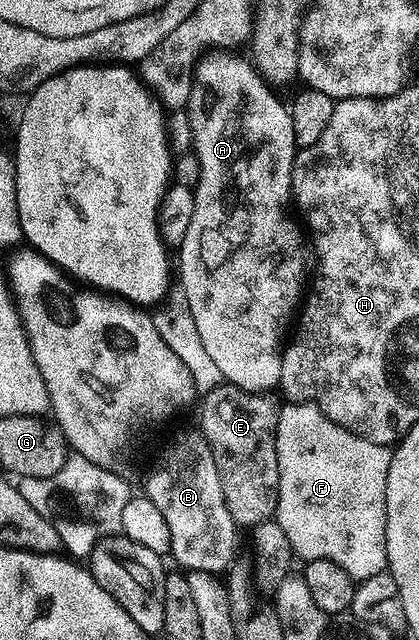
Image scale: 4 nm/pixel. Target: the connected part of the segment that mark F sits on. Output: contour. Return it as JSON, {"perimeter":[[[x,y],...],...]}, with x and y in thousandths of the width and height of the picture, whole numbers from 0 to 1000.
{"perimeter":[[[721,628],[668,634],[663,669],[663,788],[654,814],[683,831],[709,873],[797,875],[835,894],[850,911],[883,906],[926,889],[921,869],[921,738],[931,738],[936,703],[893,694],[788,656],[759,636]]]}

